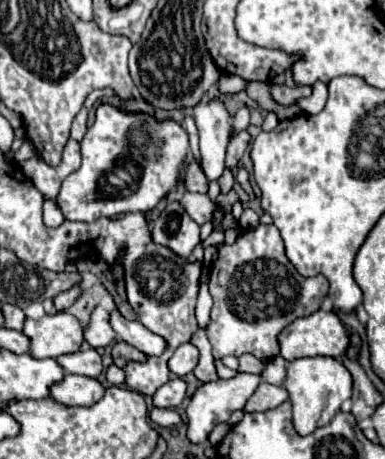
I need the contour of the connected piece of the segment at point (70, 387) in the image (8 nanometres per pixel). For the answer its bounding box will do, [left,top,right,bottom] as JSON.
[52,374,104,406]

